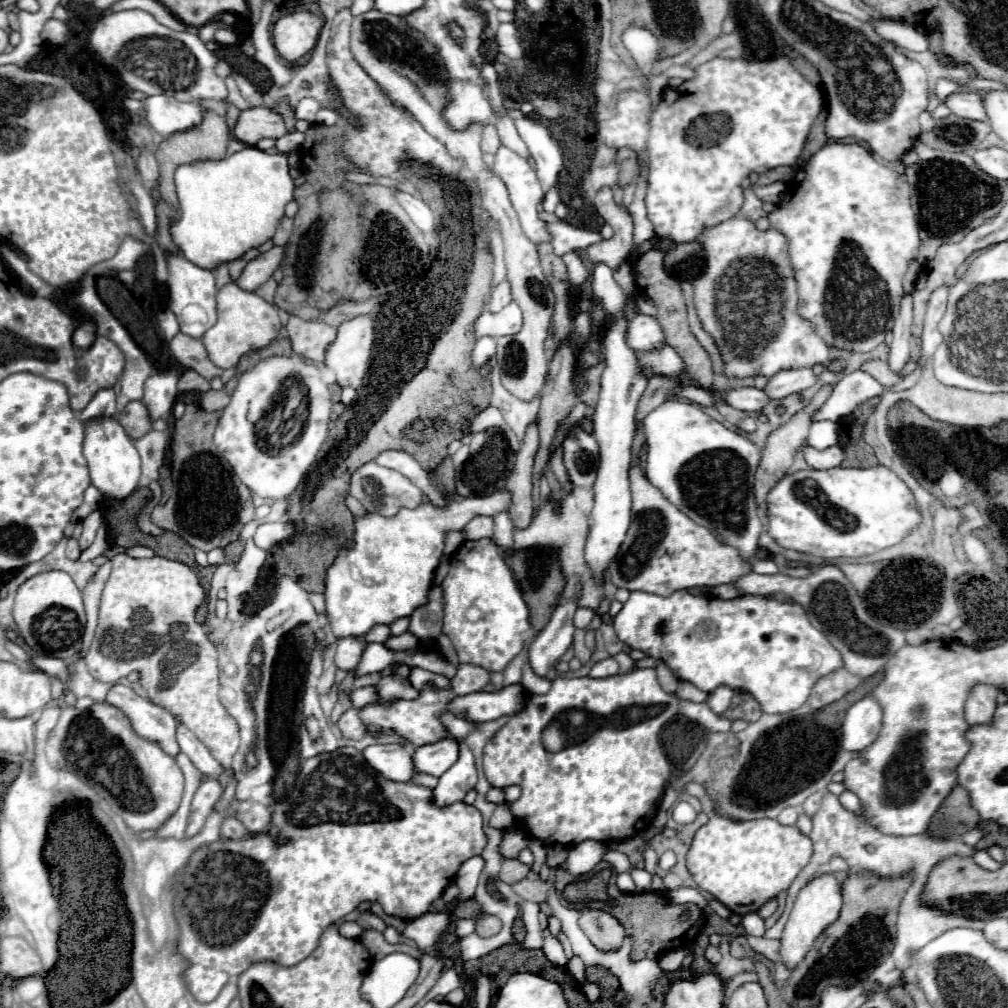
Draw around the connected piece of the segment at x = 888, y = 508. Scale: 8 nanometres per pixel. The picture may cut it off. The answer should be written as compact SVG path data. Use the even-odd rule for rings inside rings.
M834 467L786 475L768 493L768 533L784 547L824 559L864 557L898 545L922 521L920 505L910 487L888 467Z

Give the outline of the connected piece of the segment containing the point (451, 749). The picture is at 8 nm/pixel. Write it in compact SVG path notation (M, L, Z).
M454 737L442 739L426 747L418 747L414 751L414 767L418 773L430 773L440 777L456 761L458 761L458 743L454 743Z

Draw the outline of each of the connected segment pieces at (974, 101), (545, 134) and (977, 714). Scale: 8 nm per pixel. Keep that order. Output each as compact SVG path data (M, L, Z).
M956 93L956 95L952 95L952 97L946 99L946 105L958 117L988 121L986 119L986 109L982 107L982 99L976 93Z
M504 109L504 115L514 121L518 135L528 145L536 163L538 165L544 163L542 167L536 167L536 173L538 173L542 187L544 187L544 183L550 183L550 187L552 187L558 179L558 173L560 173L560 167L564 165L564 159L560 161L562 151L560 151L558 143L552 139L548 127L542 125L540 121L524 115L520 109Z
M978 685L966 703L966 721L970 725L982 725L990 723L994 719L994 707L996 707L996 687L990 685Z

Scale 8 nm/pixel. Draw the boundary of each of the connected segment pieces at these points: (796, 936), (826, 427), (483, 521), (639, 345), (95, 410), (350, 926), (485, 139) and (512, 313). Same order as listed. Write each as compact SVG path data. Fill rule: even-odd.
M822 873L820 877L814 877L812 881L808 881L802 891L798 893L798 899L792 907L790 919L784 927L782 933L782 947L780 947L780 963L784 963L784 967L794 969L798 963L804 961L806 953L812 949L814 941L838 919L842 909L842 897L840 897L840 885L834 877L834 873Z
M834 421L812 423L808 443L816 449L826 449L826 447L836 445L836 423Z
M478 515L474 517L464 529L462 529L462 535L464 539L484 539L484 537L492 537L492 517L484 517L484 515Z
M636 315L628 323L626 343L634 351L648 351L648 349L658 347L660 343L664 343L664 333L662 333L656 317Z
M112 389L98 391L88 407L80 413L80 419L86 423L86 419L98 419L98 415L116 415L116 395Z
M344 921L344 923L340 923L338 925L338 931L344 935L344 937L360 937L360 933L362 933L362 927L358 925L358 923L348 923L348 921Z
M486 125L482 131L482 149L484 153L492 153L494 149L500 149L500 139L498 139L498 131L494 125Z
M516 303L506 305L502 311L482 311L480 317L472 325L472 333L476 339L480 337L502 337L518 333L522 327L522 311Z

